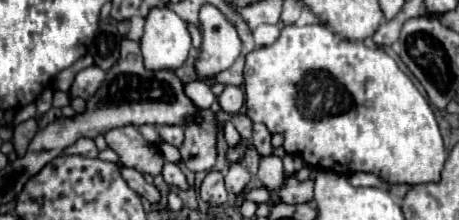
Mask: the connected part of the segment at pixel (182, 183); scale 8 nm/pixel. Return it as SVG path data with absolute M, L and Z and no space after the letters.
M166 162L166 164L164 164L162 176L164 176L166 184L172 184L172 186L176 186L176 188L180 188L180 190L188 188L188 182L186 182L184 174L182 174L180 168L178 168L176 164L172 164L172 162Z

